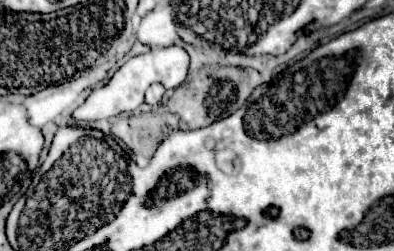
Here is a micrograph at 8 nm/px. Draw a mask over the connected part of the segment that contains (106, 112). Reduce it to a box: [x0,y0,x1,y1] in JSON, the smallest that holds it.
[71,46,189,122]

